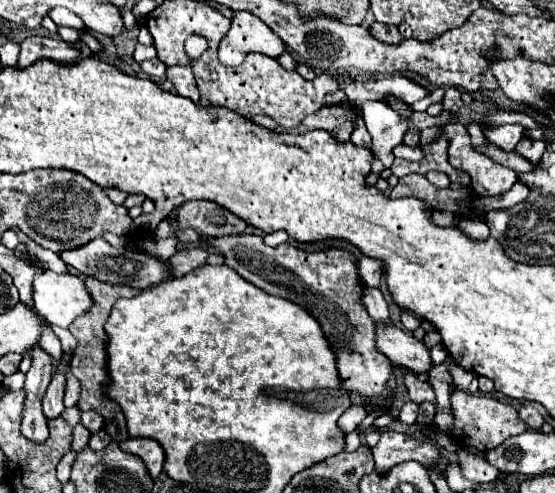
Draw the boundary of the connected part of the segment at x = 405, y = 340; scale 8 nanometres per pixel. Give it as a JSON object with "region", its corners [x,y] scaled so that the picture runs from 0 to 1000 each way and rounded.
{"region":[[[677,653],[677,710],[692,718],[706,742],[732,746],[750,759],[768,759],[778,738],[771,706],[739,673],[728,673],[710,657]]]}

